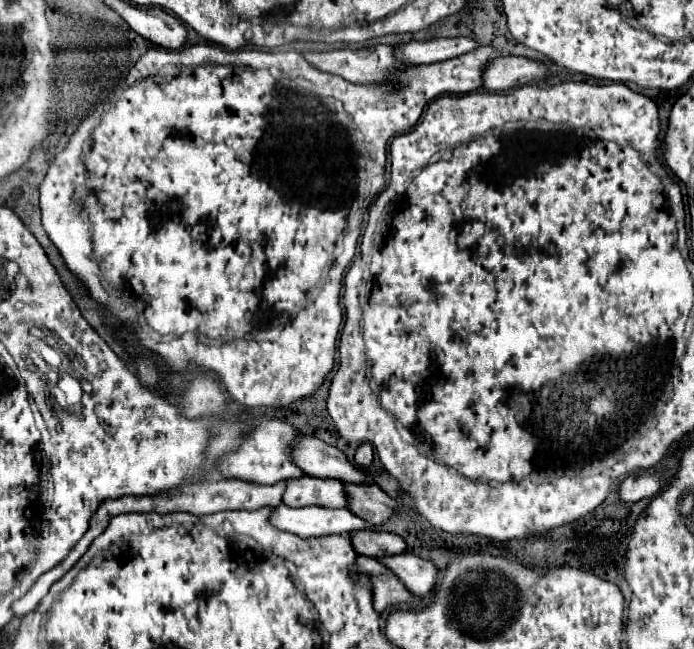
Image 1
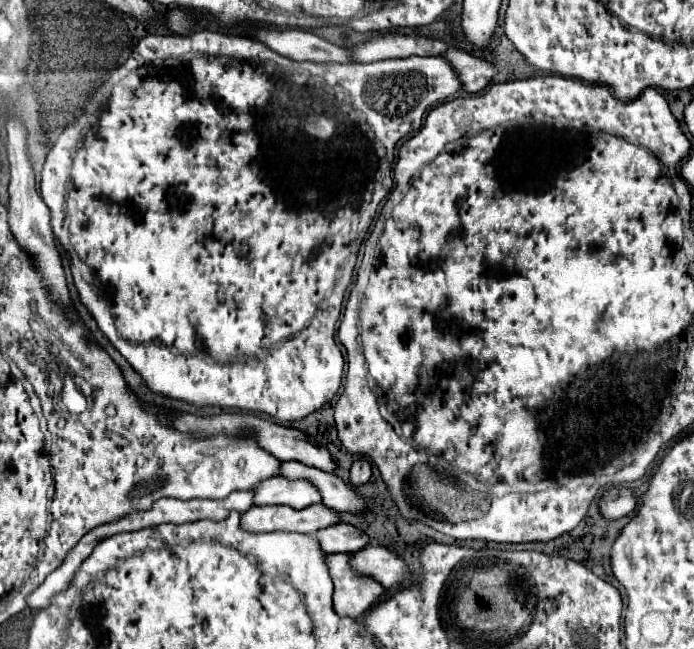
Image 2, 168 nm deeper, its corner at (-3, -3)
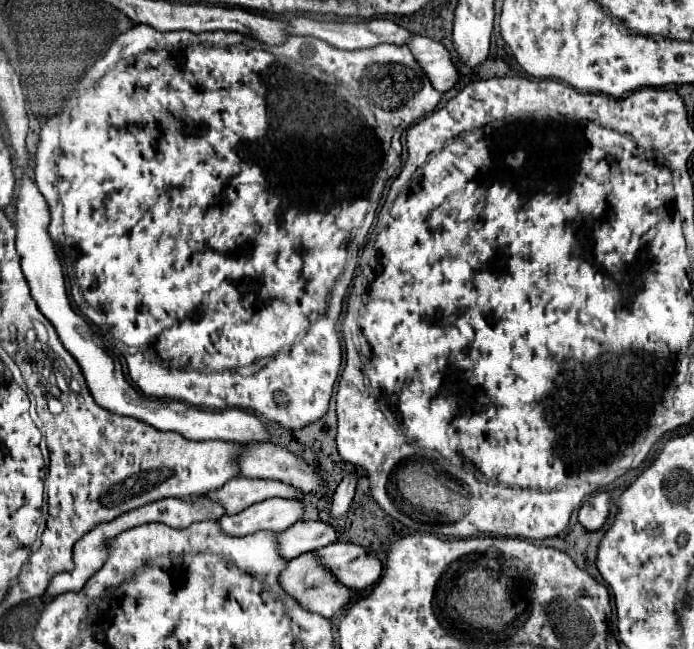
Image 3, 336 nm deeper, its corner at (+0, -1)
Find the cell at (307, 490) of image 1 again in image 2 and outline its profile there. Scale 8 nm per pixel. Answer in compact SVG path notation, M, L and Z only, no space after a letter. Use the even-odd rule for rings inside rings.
M272 476L254 486L254 504L286 504L292 508L306 508L318 504L320 496L312 484L304 480L286 480L282 476Z

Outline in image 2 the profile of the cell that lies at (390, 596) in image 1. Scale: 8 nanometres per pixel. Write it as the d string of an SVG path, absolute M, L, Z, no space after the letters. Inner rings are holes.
M326 554L326 566L334 582L334 612L338 616L362 618L384 594L378 582L352 572L346 554Z

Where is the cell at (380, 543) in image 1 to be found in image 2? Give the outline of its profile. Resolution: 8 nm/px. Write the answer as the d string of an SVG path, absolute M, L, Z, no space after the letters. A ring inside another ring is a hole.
M344 522L322 528L314 536L316 536L322 552L326 552L326 554L356 552L356 550L364 548L370 542L364 532L360 532L358 528L354 528L350 524L344 524Z

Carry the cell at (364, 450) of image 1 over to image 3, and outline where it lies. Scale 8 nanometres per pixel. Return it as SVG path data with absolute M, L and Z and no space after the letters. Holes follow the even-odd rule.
M347 474L335 490L333 504L331 504L331 514L333 516L343 516L349 510L355 488L357 488L357 474Z

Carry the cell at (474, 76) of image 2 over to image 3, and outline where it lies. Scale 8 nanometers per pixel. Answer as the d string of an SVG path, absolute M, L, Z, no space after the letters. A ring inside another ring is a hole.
M413 36L407 46L437 90L447 92L461 80L459 70L451 62L449 50L441 42L435 42L427 36Z

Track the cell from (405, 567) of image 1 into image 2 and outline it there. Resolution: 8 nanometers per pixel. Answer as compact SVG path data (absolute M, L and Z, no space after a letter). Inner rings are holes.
M364 546L362 550L350 552L350 566L358 576L368 576L380 582L384 588L396 588L408 578L404 560L386 550L384 546Z

